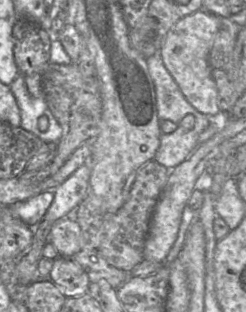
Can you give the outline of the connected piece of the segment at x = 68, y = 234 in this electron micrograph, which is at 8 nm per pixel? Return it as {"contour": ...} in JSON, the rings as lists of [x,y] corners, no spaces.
{"contour":[[[66,217],[56,220],[52,223],[48,243],[55,246],[59,256],[71,258],[82,250],[80,226]]]}

